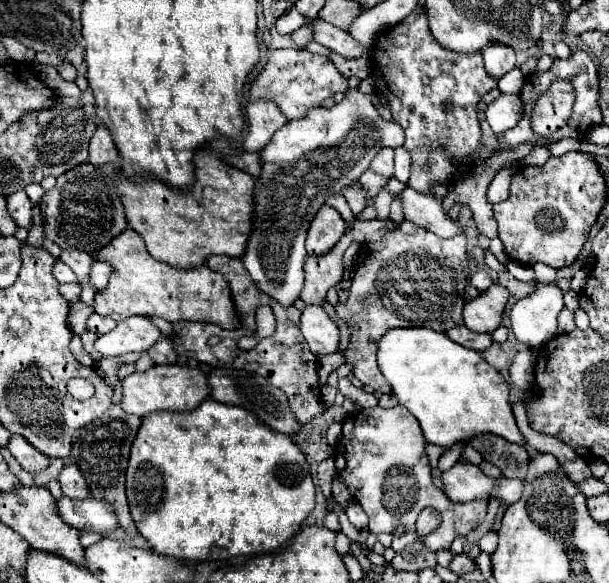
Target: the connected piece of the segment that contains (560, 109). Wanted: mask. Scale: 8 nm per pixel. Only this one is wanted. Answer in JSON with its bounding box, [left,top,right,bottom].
[532,80,574,136]

